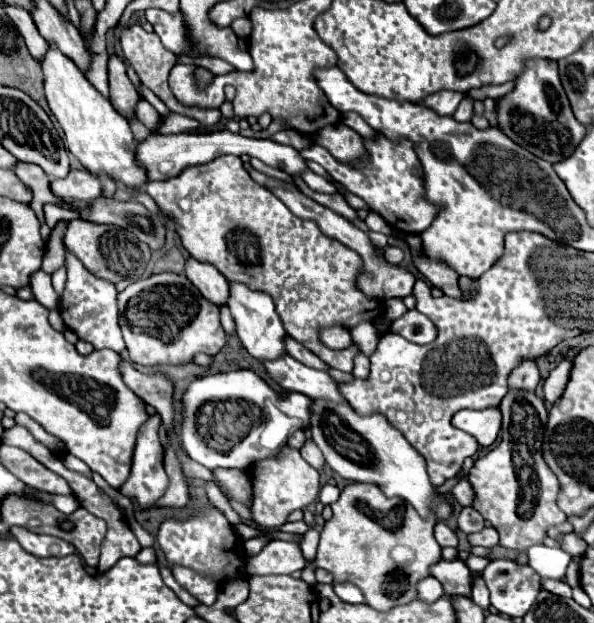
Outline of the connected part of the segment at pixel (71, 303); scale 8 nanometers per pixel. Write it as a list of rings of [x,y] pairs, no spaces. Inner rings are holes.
[[[65,248],[65,266],[67,266],[67,284],[59,300],[59,314],[69,330],[73,330],[81,340],[97,346],[97,348],[109,348],[115,352],[125,350],[125,342],[119,328],[119,306],[117,306],[117,288],[115,284],[107,280],[95,278],[79,260],[75,260],[73,252]]]

